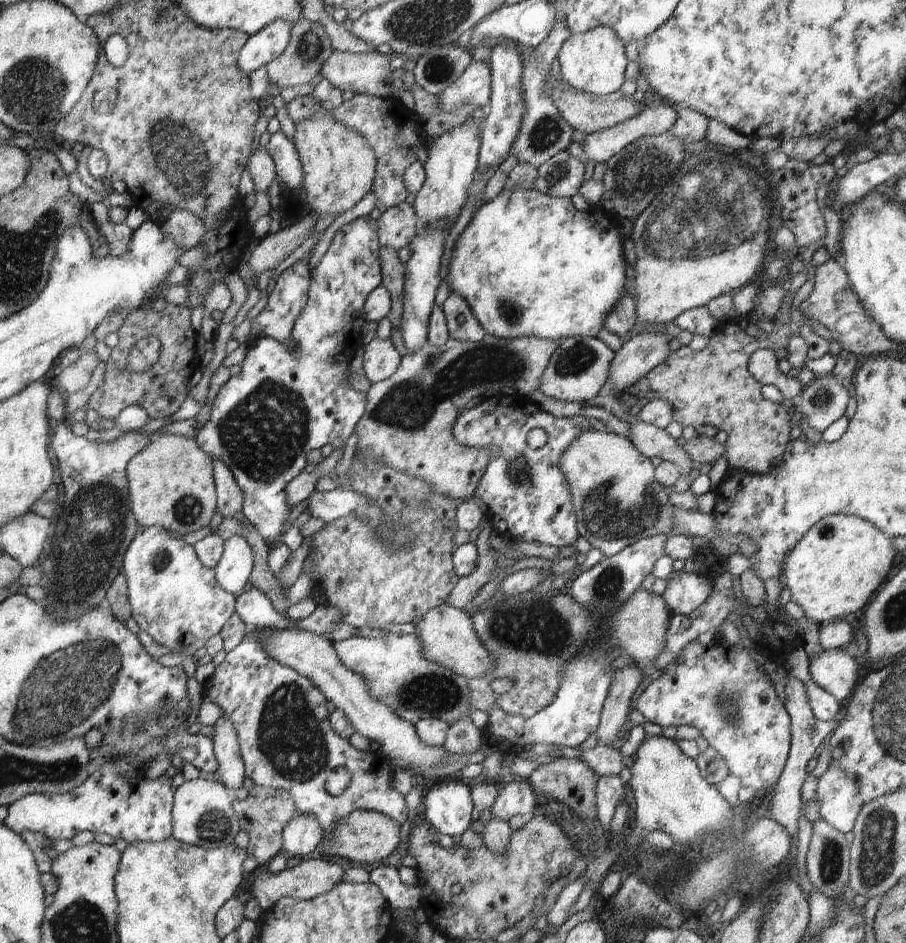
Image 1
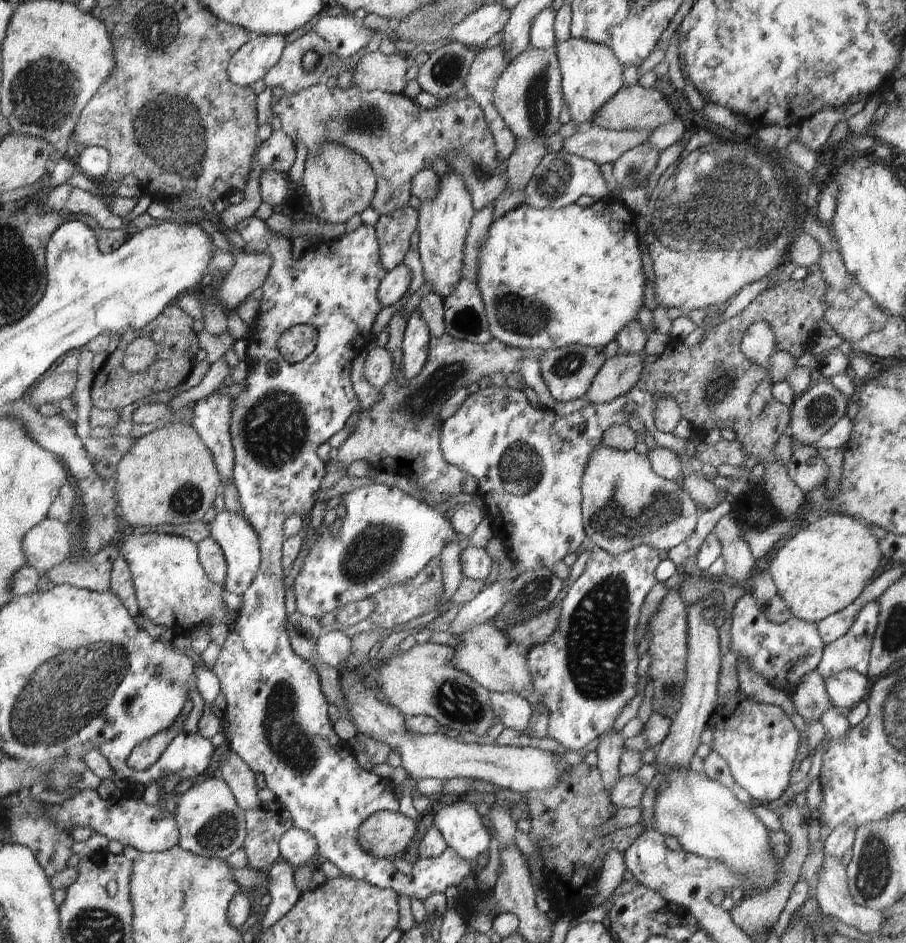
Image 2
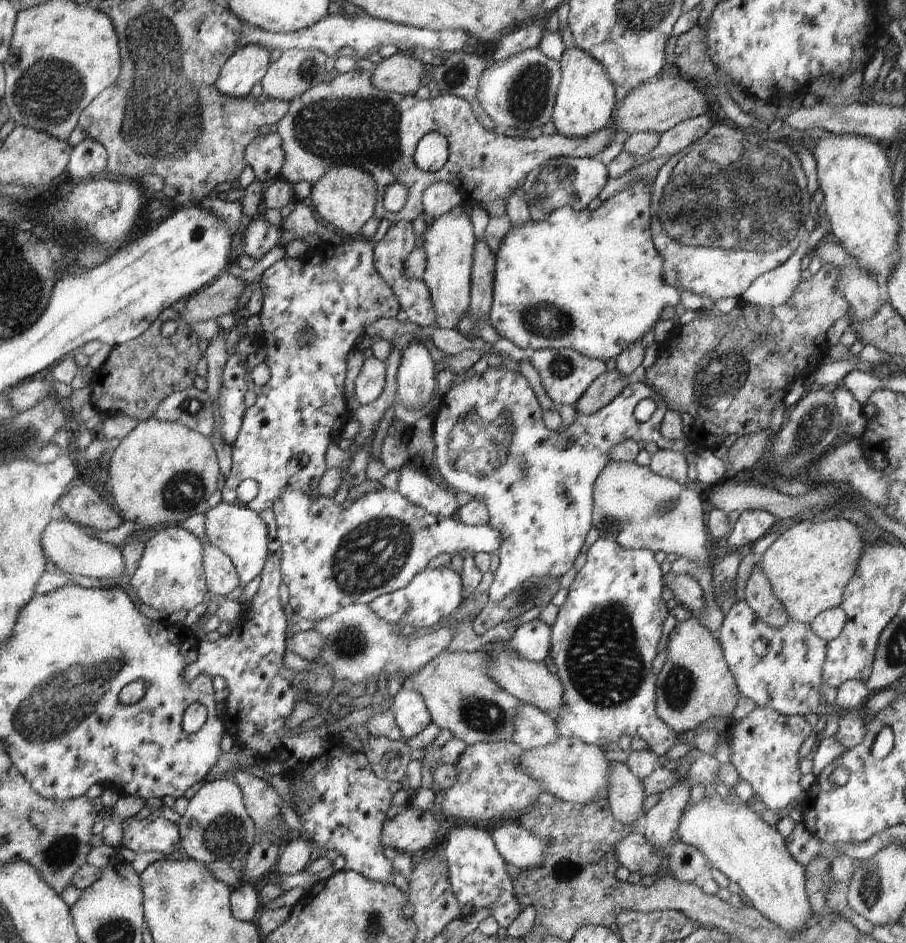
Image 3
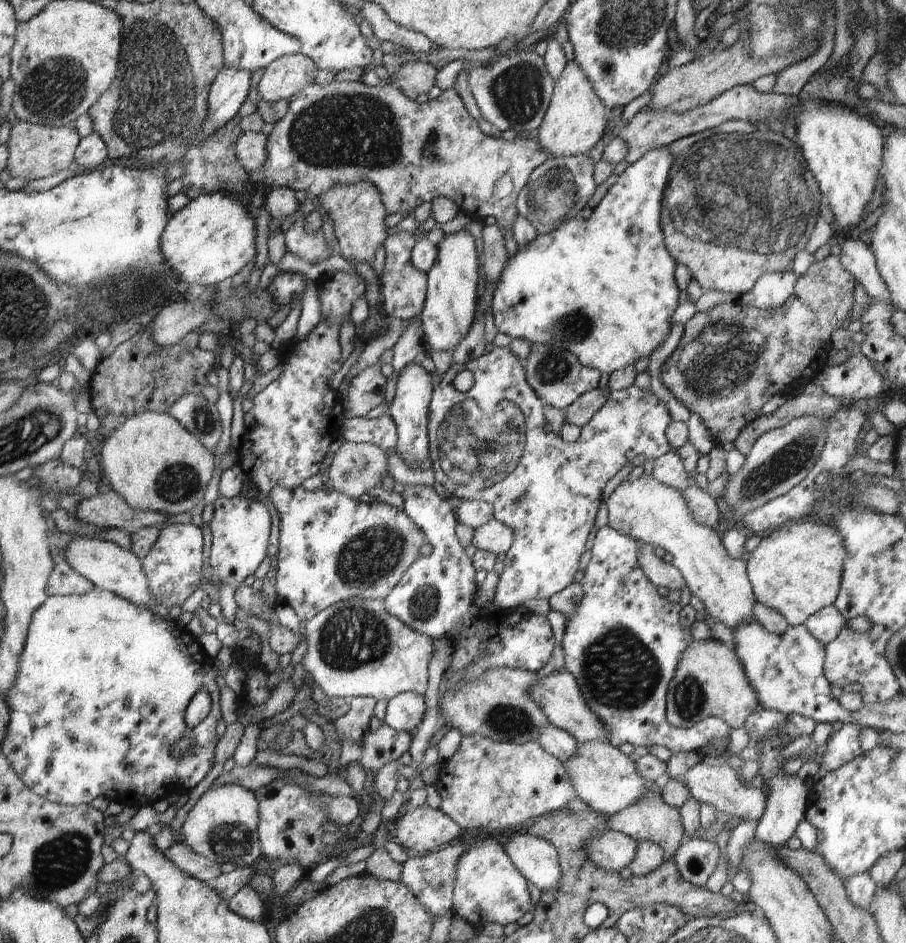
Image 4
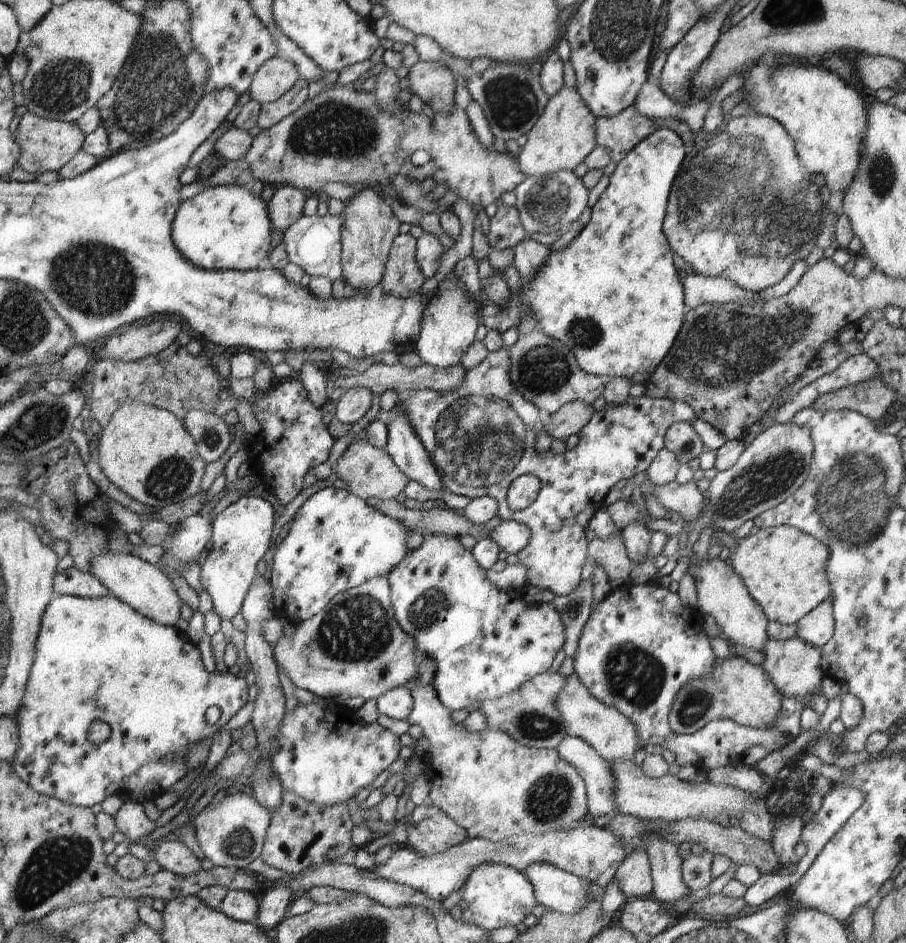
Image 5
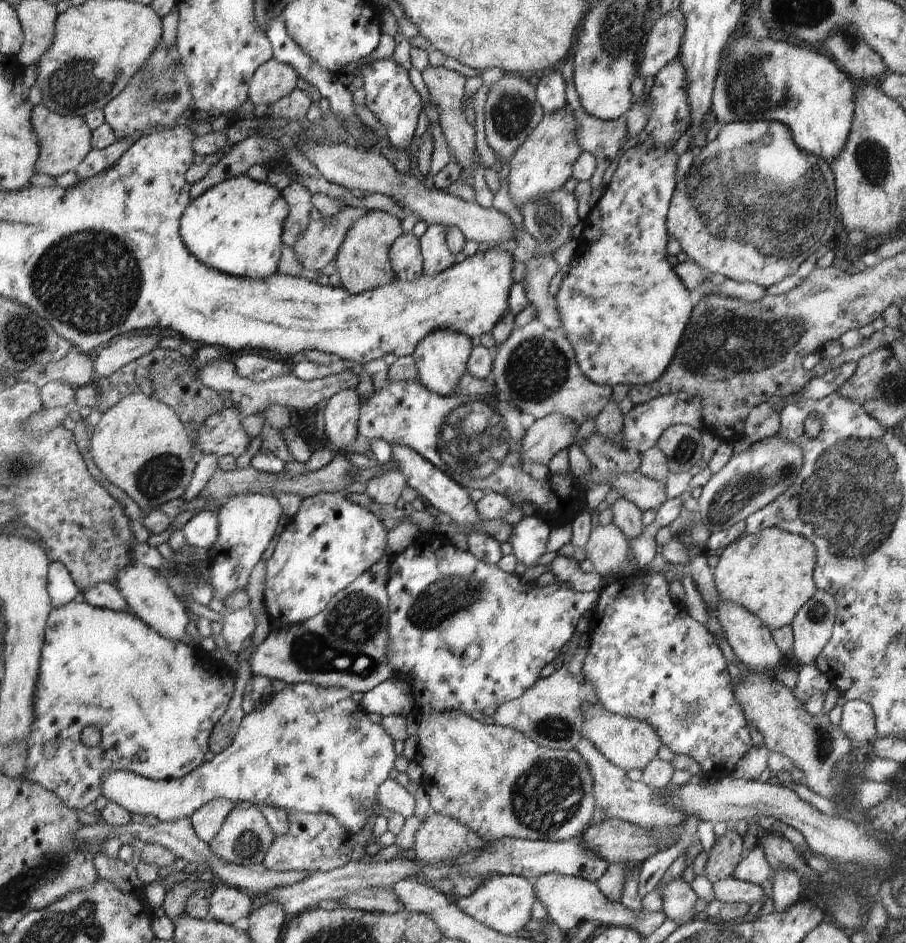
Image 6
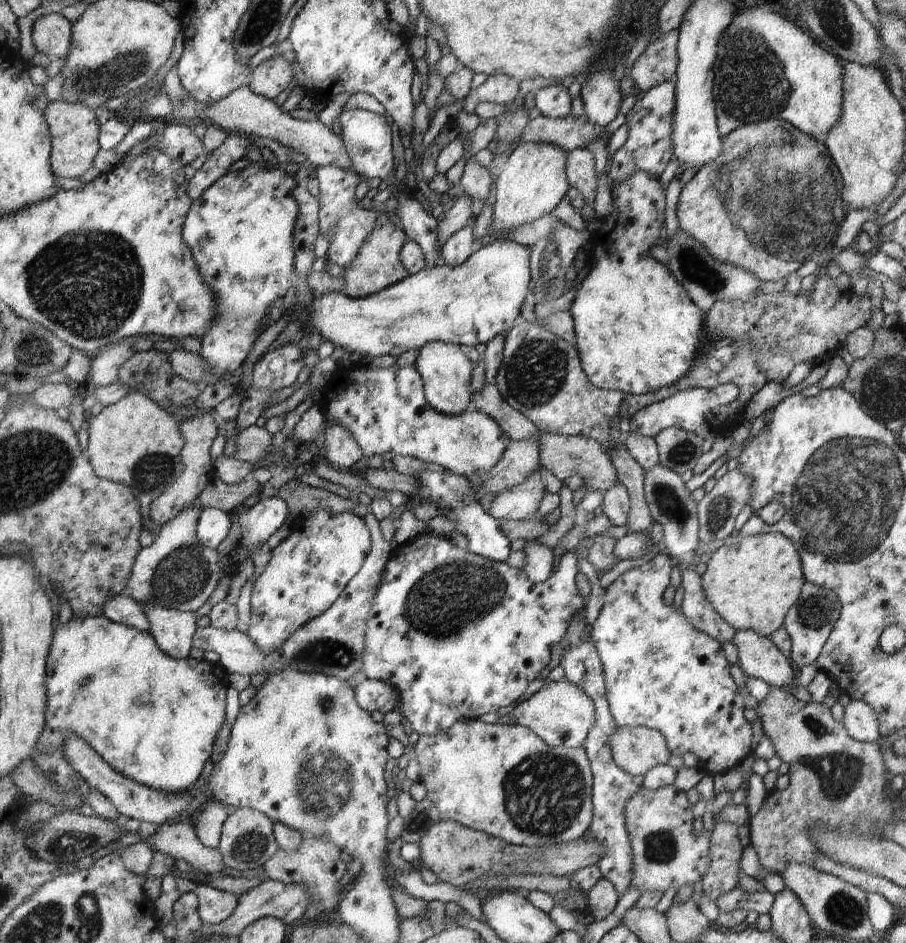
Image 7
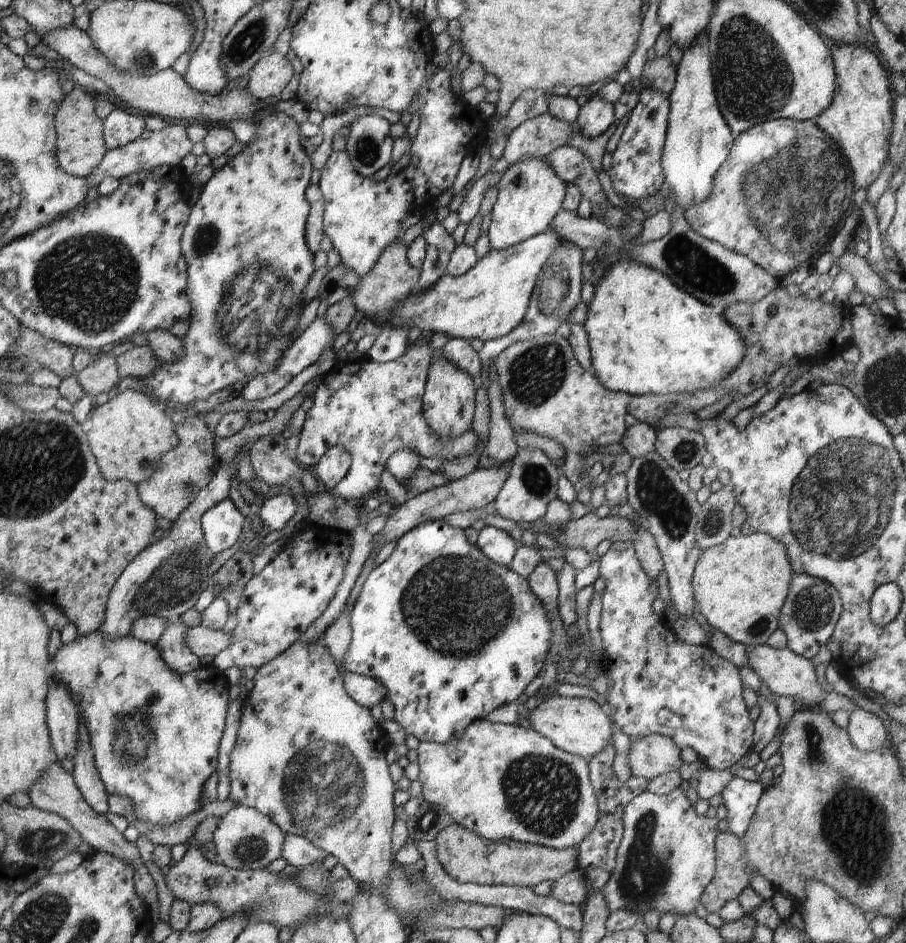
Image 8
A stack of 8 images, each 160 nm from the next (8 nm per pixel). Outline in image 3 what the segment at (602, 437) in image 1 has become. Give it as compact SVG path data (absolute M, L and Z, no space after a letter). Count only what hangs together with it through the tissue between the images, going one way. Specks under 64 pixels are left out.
M610 461L594 481L591 495L594 505L592 524L600 537L612 539L625 549L648 549L653 553L678 554L692 562L706 561L712 568L717 561L714 558L714 540L709 536L706 523L705 498L703 493L695 490L694 485L683 485L674 479L660 476L652 472L649 466L640 466L636 461Z

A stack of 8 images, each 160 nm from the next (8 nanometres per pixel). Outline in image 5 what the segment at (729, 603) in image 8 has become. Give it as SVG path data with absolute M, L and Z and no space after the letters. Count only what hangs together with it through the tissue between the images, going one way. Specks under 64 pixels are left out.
M776 526L766 529L755 529L751 535L738 539L738 546L732 550L727 563L740 576L740 580L750 598L758 604L764 612L767 621L780 622L784 625L796 625L800 618L808 615L818 606L832 597L830 582L826 580L826 564L828 563L828 548L820 544L816 538L790 528Z

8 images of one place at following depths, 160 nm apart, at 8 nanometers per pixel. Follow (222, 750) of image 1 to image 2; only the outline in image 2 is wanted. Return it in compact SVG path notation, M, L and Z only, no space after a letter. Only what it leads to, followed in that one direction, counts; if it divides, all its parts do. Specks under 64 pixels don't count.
M228 751L228 757L221 762L217 775L228 785L238 806L241 806L245 811L259 806L254 772L234 751Z

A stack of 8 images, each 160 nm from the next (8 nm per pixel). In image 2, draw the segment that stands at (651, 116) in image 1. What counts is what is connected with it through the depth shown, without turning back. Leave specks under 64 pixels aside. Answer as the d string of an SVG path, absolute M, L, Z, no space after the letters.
M589 124L565 139L562 150L602 166L614 162L627 150L648 141L652 131L652 129L608 130Z

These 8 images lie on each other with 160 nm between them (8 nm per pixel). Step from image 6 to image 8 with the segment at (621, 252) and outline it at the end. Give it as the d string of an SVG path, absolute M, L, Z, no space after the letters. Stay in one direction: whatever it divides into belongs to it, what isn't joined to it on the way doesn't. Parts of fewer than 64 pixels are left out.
M620 258L615 265L606 268L604 276L595 285L594 298L588 306L583 326L588 334L595 378L608 390L631 396L694 394L696 390L708 390L726 380L740 366L748 350L740 330L715 312L712 306L699 302L692 294L676 287L658 270L630 259Z

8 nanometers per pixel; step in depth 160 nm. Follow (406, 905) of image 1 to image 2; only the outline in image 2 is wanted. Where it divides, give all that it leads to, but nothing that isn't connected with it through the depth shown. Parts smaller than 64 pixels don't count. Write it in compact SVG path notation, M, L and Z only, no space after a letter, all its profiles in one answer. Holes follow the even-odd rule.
M254 215L246 218L242 222L239 222L234 230L242 236L244 242L246 242L246 249L244 252L259 252L268 253L272 259L272 266L270 272L268 273L268 278L266 278L263 283L262 290L263 296L259 301L259 311L256 316L256 332L252 332L252 338L247 340L249 343L247 348L246 361L248 363L248 376L244 379L246 382L246 390L244 390L237 398L233 398L233 406L231 410L231 421L229 422L229 434L231 435L231 443L233 446L233 453L235 458L235 465L233 468L233 481L236 485L236 489L239 492L238 496L242 505L242 512L245 519L253 526L256 531L260 541L261 550L261 563L250 583L250 586L246 589L246 592L242 595L243 605L242 608L237 612L239 615L233 620L229 625L229 634L221 646L221 652L216 660L214 666L211 670L218 676L220 681L220 690L224 692L224 698L226 698L226 711L222 720L225 724L225 734L227 742L229 743L229 749L234 751L246 764L253 770L254 773L260 772L264 776L264 782L266 782L266 787L268 787L272 792L274 792L276 798L286 807L286 810L291 814L292 822L294 827L305 830L312 834L312 836L317 840L317 854L319 860L329 860L342 872L344 877L350 877L353 879L358 879L361 881L369 882L374 886L380 887L381 889L393 890L399 897L405 896L409 898L417 898L418 900L426 900L431 894L444 893L448 886L456 886L465 879L465 877L470 877L472 875L478 874L483 870L489 859L489 852L483 852L472 862L464 860L464 857L457 855L454 850L446 847L446 850L437 857L430 857L427 859L418 858L417 864L413 866L413 872L409 875L400 873L394 864L392 859L379 859L373 857L370 853L367 853L364 849L359 847L357 843L356 835L358 834L359 826L362 821L365 821L371 814L379 813L380 811L394 811L398 813L398 801L399 799L395 796L395 785L389 779L380 777L374 772L365 770L358 765L356 761L353 749L349 744L344 747L344 742L340 737L336 735L333 729L333 724L328 718L328 704L327 696L322 692L321 682L317 673L317 670L303 658L300 658L293 650L289 641L289 634L286 630L287 616L286 609L284 606L284 572L282 567L282 543L286 540L286 536L283 533L283 522L290 515L302 515L303 517L309 516L313 505L316 503L316 494L320 492L321 480L325 475L325 468L327 462L323 461L319 456L316 455L316 449L322 443L328 443L328 439L334 436L336 432L340 432L340 429L346 426L348 418L352 416L353 412L360 411L362 408L358 402L356 393L353 391L351 385L351 364L352 360L356 358L356 349L360 344L365 344L369 338L369 331L376 316L382 310L377 297L377 290L381 280L386 276L387 270L380 264L380 251L379 244L377 241L376 231L372 225L360 225L356 230L351 233L346 233L341 239L332 238L331 240L320 240L314 245L309 246L298 260L294 260L291 255L291 244L290 240L284 236L276 236L263 220L257 219ZM310 324L314 326L317 330L317 343L315 344L312 354L305 358L301 363L297 365L290 364L283 359L283 356L279 353L277 342L278 337L287 328L293 327L294 325Z

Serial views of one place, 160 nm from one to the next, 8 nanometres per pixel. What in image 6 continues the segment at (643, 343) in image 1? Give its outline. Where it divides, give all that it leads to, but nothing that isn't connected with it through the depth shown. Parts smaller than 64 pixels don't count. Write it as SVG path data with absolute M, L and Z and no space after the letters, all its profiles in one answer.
M560 413L534 420L521 442L521 466L528 470L532 462L547 465L558 451L573 443L578 429L578 423Z

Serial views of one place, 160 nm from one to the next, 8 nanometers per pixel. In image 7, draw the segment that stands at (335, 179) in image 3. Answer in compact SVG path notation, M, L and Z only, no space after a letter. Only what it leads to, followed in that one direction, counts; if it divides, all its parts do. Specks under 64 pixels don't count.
M390 220L383 225L378 225L367 240L360 246L359 253L351 265L347 266L342 277L345 281L342 292L352 298L364 298L379 290L384 290L406 278L409 274L400 260L400 249L408 241L407 234Z

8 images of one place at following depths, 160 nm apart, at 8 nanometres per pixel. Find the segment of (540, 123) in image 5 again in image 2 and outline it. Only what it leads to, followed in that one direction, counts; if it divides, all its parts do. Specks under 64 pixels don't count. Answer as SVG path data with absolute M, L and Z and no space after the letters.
M571 36L556 44L556 48L561 70L561 89L570 109L571 120L580 128L588 126L606 102L624 87L625 68L605 44Z

